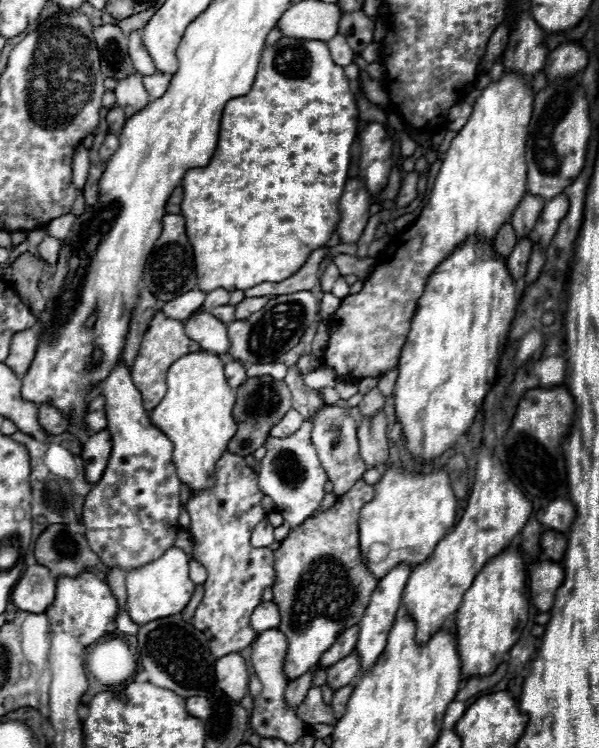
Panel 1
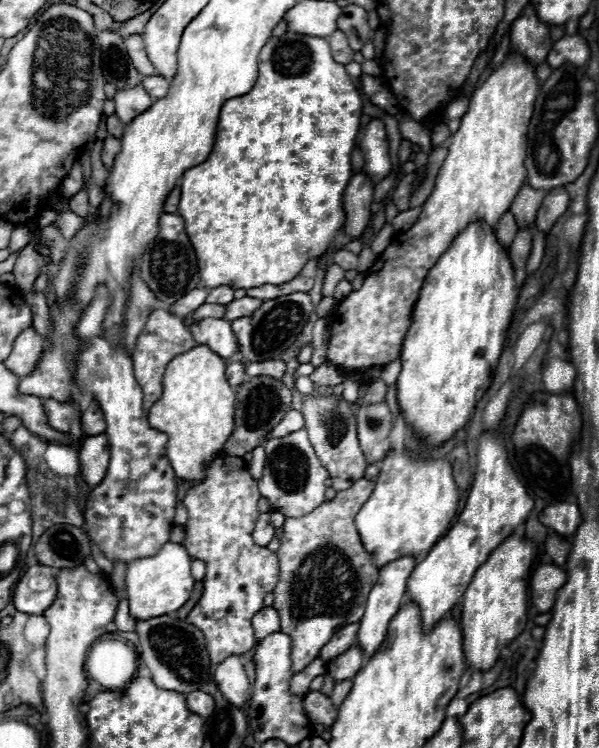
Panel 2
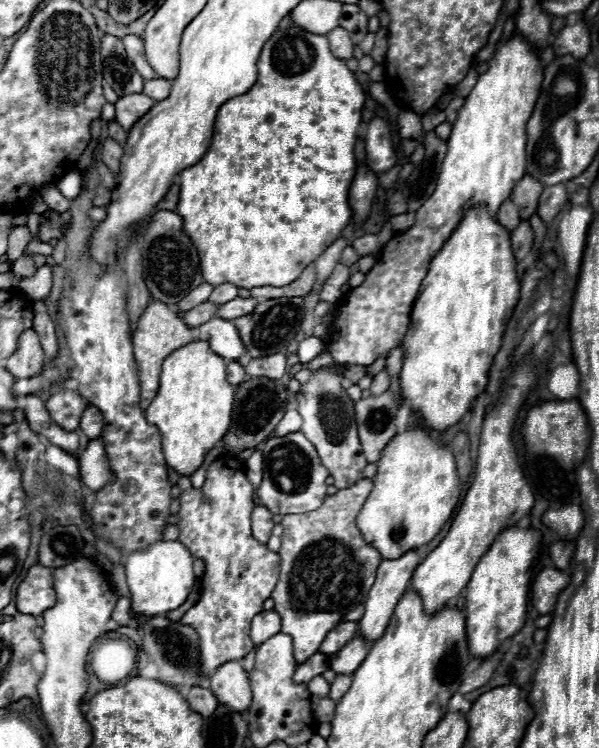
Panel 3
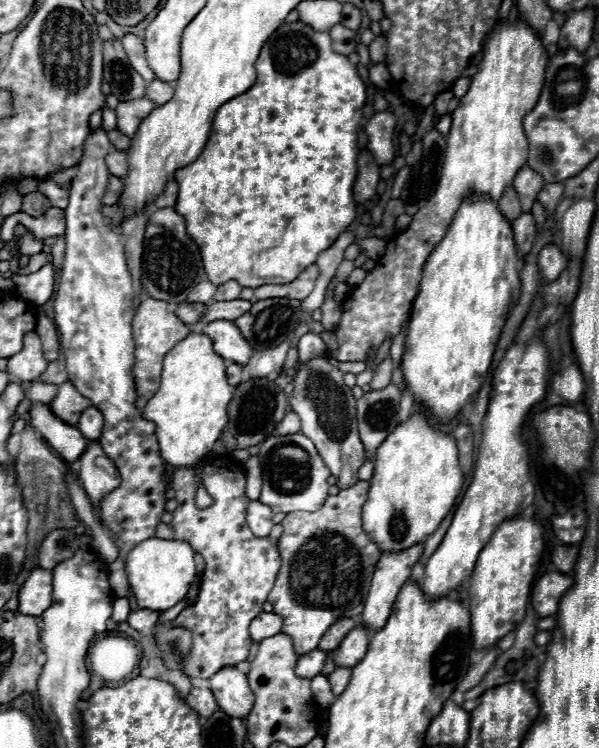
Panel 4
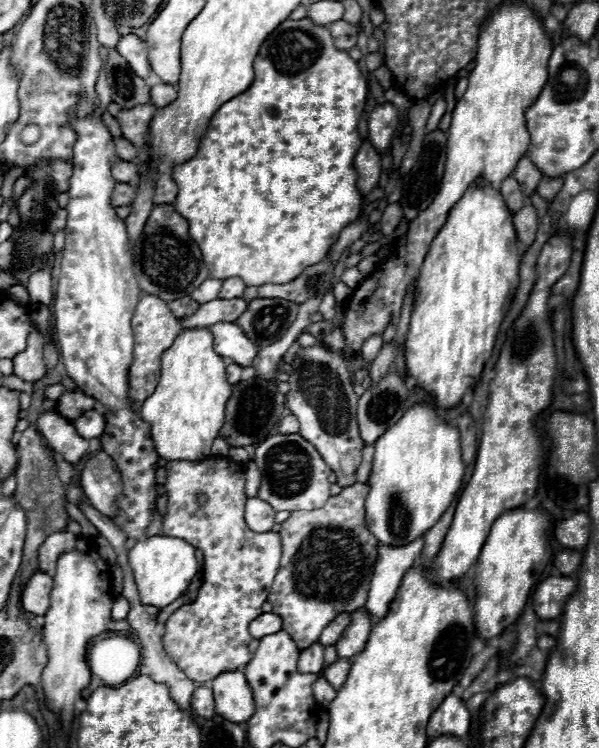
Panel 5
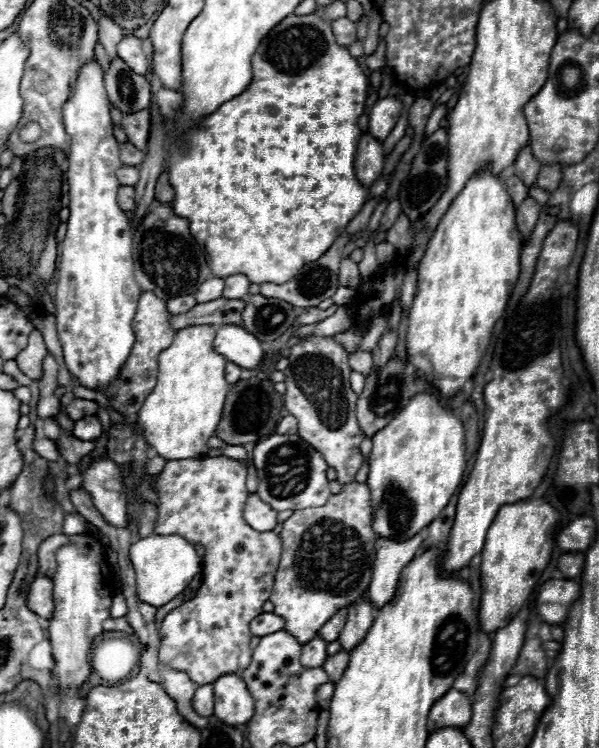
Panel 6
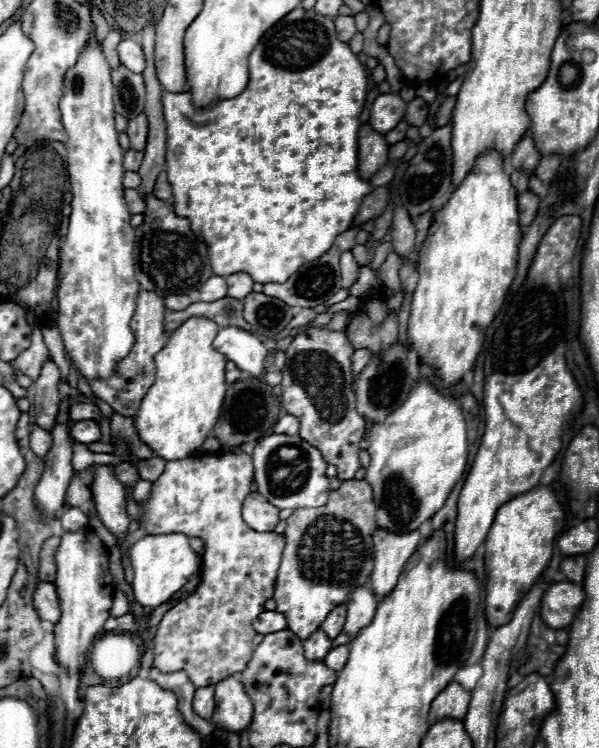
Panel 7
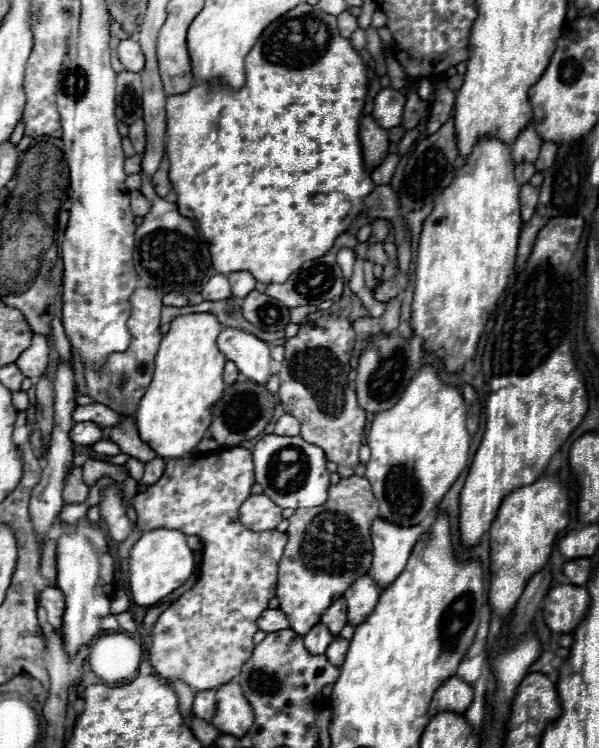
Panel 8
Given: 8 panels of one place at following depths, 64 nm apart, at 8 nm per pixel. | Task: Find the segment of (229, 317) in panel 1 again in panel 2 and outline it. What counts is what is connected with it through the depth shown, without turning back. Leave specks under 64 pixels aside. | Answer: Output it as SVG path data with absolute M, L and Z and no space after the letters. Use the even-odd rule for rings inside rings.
M202 304L196 312L192 312L192 316L186 318L186 322L192 324L202 318L224 318L224 314L226 314L226 308L220 304Z

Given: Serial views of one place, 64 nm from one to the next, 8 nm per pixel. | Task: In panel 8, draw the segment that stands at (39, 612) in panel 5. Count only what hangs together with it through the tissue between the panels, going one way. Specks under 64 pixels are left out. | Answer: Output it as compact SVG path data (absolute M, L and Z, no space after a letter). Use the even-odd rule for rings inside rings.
M46 586L38 594L38 606L46 610L46 620L58 630L62 626L62 614L64 614L64 596L58 588Z

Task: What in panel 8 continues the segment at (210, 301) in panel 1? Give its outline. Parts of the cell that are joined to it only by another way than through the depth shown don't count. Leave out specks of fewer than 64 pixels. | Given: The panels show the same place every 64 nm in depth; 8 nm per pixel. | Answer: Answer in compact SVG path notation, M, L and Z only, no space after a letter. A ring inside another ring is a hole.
M232 272L232 274L228 274L228 280L230 280L230 286L232 286L234 298L248 296L254 290L254 284L256 284L256 280L250 272Z

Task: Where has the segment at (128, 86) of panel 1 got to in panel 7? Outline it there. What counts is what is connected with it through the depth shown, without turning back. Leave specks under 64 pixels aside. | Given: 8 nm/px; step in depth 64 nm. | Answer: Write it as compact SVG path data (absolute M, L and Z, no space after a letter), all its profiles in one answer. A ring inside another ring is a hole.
M138 114L128 120L126 134L130 136L130 144L134 150L142 152L146 148L146 136L148 136L148 120L146 114Z

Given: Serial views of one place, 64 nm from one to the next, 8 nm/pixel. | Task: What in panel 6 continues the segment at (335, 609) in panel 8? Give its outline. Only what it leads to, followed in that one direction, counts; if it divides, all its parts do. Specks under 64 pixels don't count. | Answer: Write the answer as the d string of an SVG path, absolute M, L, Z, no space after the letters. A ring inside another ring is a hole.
M342 608L340 612L336 612L336 616L332 616L332 618L328 620L328 624L324 624L324 626L320 628L320 632L318 632L320 638L326 640L326 642L338 640L340 632L342 632L342 628L344 628L344 624L346 624L346 616L348 616L348 610L346 610L346 608Z

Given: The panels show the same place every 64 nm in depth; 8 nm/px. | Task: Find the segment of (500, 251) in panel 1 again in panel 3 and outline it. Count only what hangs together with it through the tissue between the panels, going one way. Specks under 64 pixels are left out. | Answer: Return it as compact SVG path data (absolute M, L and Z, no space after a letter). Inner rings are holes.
M506 200L506 202L502 204L502 208L498 210L496 220L498 220L498 224L500 224L502 228L506 228L508 232L512 232L512 230L520 224L520 218L518 218L518 212L516 212L516 206L512 204L512 200Z

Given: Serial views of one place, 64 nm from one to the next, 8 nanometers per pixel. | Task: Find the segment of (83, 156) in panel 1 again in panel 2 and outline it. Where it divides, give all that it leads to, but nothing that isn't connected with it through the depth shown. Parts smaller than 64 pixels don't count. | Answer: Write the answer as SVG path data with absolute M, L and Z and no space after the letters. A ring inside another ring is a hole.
M76 160L76 164L72 166L72 172L68 174L68 180L64 180L64 184L62 184L60 190L64 192L64 196L74 196L76 192L82 190L82 186L84 186L82 164L80 164L80 160Z

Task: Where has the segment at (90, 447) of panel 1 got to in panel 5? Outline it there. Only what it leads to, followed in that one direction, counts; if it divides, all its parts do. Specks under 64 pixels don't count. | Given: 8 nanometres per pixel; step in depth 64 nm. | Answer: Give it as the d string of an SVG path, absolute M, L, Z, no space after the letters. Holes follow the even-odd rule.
M102 450L92 452L84 464L80 484L90 500L90 504L106 516L116 514L114 500L122 492L122 478L114 460Z

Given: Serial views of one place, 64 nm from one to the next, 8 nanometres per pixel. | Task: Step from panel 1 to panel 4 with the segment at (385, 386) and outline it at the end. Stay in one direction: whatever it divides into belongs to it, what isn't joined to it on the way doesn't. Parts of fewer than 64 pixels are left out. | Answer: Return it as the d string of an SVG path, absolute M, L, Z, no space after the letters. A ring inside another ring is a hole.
M402 330L400 336L396 336L396 338L392 340L392 346L390 346L390 358L392 358L394 368L398 368L400 362L402 362L402 350L404 350L404 338L406 338L404 334L406 334L406 330Z

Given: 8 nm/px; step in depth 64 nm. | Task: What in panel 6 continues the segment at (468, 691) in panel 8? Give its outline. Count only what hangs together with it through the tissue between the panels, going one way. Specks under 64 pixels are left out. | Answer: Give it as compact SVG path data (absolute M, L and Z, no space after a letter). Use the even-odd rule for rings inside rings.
M450 688L430 710L428 716L428 732L454 726L464 730L466 724L470 722L472 708L470 708L470 698L464 692L458 692Z

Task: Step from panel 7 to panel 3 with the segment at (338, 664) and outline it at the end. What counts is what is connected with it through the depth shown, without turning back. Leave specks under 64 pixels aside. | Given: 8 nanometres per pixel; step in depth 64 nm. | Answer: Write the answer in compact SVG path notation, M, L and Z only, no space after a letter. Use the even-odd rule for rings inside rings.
M336 676L336 680L330 686L330 698L338 702L348 692L350 686L352 686L352 676Z

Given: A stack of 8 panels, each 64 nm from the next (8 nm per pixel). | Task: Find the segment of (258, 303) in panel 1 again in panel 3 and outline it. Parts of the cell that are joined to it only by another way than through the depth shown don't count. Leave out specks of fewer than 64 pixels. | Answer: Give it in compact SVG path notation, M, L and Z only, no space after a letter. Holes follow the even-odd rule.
M236 298L236 300L230 300L228 304L222 304L218 308L218 316L224 318L224 320L234 320L234 318L252 314L256 306L258 306L258 300L252 300L252 298Z

